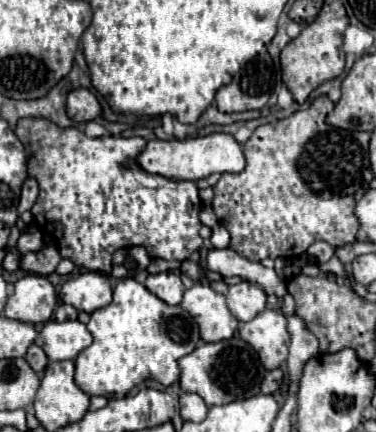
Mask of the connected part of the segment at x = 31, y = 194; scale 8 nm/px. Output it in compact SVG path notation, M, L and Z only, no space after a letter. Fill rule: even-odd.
M29 177L29 179L23 183L23 189L21 189L21 201L19 201L19 207L17 207L19 215L25 213L25 211L29 211L29 209L33 207L33 201L37 199L37 193L39 193L37 181Z

